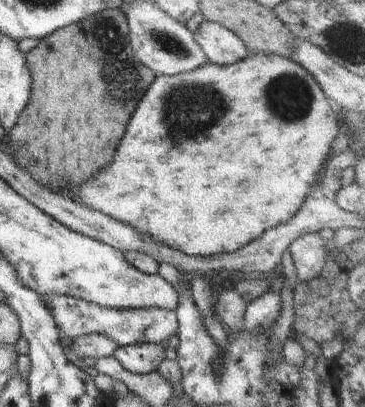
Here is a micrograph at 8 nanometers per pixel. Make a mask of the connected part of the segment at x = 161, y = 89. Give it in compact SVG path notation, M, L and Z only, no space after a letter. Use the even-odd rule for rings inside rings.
M256 53L233 65L208 63L193 71L177 73L174 76L156 76L151 87L149 87L149 91L139 101L131 121L129 121L127 133L125 133L121 145L115 151L113 163L107 169L103 169L93 181L73 189L73 195L77 195L77 197L71 197L71 199L75 203L83 205L83 207L89 205L91 209L101 211L111 219L132 225L139 235L149 235L151 239L155 239L155 243L163 243L165 247L171 247L171 249L175 249L175 251L179 251L187 257L202 258L221 253L231 253L245 247L254 239L259 239L259 235L263 235L268 229L287 223L295 217L307 195L309 195L310 188L316 185L322 176L324 166L328 161L327 155L331 151L331 143L333 143L337 134L342 131L343 127L336 113L336 106L331 103L330 99L327 99L323 90L315 81L315 77L294 60L280 55ZM221 119L223 121L229 119L229 123L239 125L239 127L237 127L235 133L231 133L231 131L223 133L223 137L219 137L219 141L241 141L241 143L209 143L209 141L213 141L211 139L211 127L217 125Z

